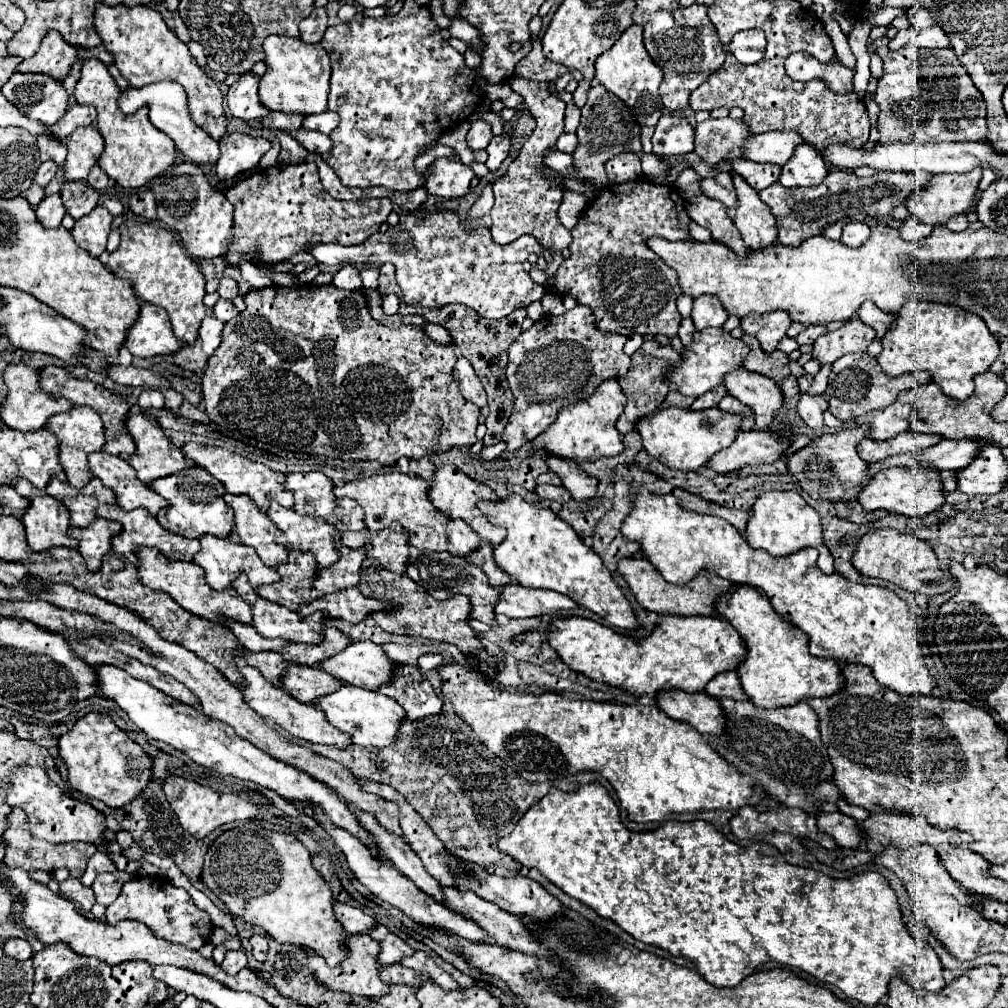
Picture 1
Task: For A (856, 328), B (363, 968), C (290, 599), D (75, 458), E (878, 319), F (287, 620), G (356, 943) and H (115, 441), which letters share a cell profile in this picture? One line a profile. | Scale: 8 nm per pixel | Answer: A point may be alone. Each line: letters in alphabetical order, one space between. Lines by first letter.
A
B G
C
D
E
F
H

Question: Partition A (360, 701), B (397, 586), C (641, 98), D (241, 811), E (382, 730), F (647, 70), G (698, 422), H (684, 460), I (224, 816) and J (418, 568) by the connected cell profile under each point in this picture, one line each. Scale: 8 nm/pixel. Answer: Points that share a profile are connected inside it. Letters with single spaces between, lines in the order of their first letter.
A E
B
C F
D I
G H
J

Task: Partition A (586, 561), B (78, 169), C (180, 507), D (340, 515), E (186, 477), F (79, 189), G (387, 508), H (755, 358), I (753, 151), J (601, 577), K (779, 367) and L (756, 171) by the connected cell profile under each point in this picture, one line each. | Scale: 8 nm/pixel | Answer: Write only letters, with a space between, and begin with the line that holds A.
A J
B
C E
D
F
G
H K
I
L

